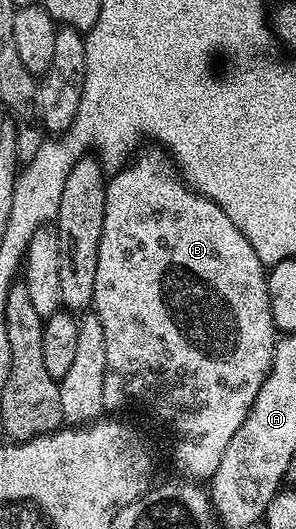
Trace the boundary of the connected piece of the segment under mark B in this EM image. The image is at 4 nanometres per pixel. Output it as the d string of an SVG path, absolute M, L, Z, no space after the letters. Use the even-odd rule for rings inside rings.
M143 147L129 163L117 169L107 179L104 230L100 234L100 250L96 258L92 303L93 315L98 317L100 326L104 326L106 347L104 409L122 408L125 404L142 404L144 411L154 411L155 418L170 431L170 440L174 443L174 449L170 452L171 458L174 459L174 468L182 475L179 477L187 481L206 482L216 474L216 466L220 466L220 458L224 458L224 450L228 450L228 442L232 442L236 430L240 430L244 418L248 418L248 410L252 402L256 402L256 394L260 394L260 386L266 375L270 373L276 329L272 322L272 310L268 306L267 271L267 265L262 264L260 258L256 258L256 250L252 250L248 238L244 238L244 234L240 234L240 230L232 226L232 218L228 218L228 214L224 214L224 210L216 206L216 202L195 192L179 175L171 157L161 147Z

